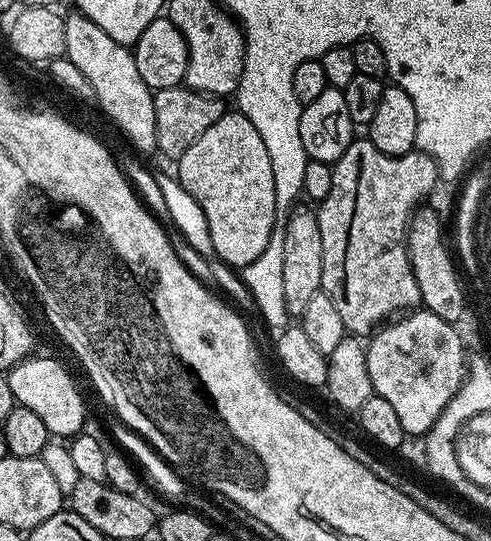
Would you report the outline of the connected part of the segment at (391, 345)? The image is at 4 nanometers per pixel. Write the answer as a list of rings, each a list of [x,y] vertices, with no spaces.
[[[415,309],[380,326],[370,342],[366,344],[367,364],[374,394],[393,405],[408,436],[426,436],[469,374],[469,355],[461,339],[452,324],[429,310]]]

